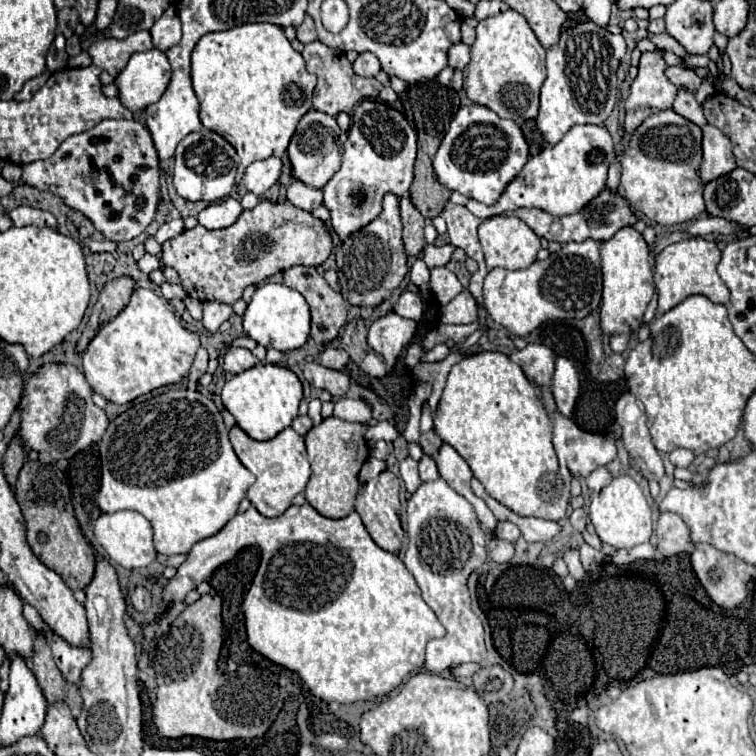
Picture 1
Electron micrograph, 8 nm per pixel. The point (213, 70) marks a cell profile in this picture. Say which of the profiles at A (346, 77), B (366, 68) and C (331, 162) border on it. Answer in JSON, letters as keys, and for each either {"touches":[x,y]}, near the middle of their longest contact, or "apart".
{"A":{"touches":[312,73]},"B":"apart","C":{"touches":[295,128]}}

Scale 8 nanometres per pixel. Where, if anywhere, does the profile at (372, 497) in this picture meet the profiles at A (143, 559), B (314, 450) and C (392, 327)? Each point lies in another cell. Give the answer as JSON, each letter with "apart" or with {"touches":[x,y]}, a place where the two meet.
{"A":"apart","B":{"touches":[355,497]},"C":"apart"}

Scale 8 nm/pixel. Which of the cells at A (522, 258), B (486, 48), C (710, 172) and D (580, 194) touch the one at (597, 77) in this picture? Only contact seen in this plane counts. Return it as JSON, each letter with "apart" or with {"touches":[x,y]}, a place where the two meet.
{"A":"apart","B":{"touches":[542,83]},"C":"apart","D":{"touches":[571,127]}}

